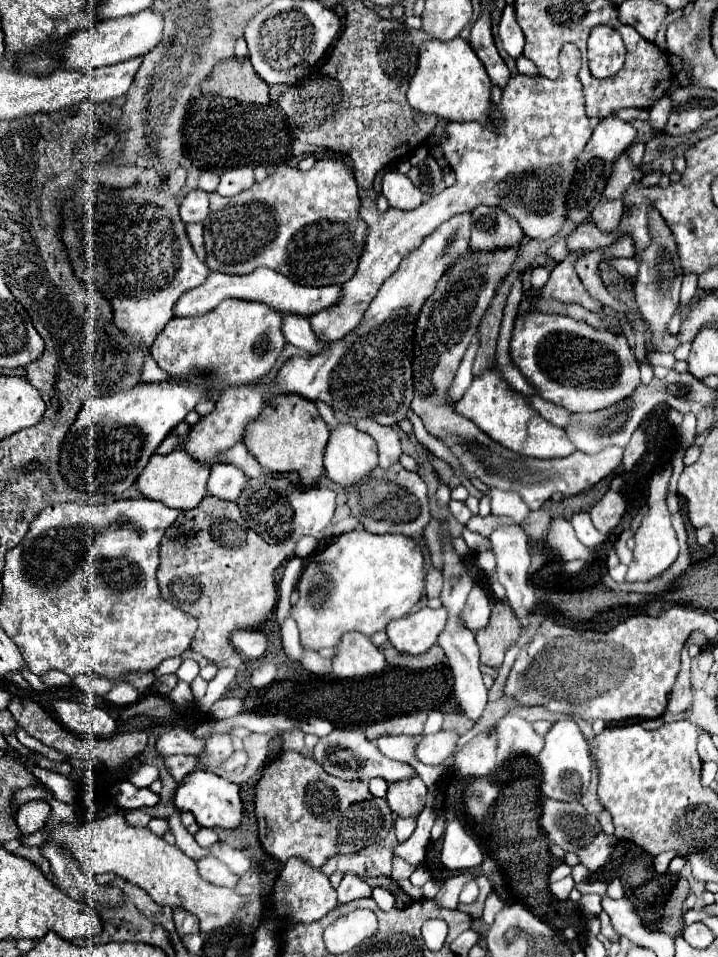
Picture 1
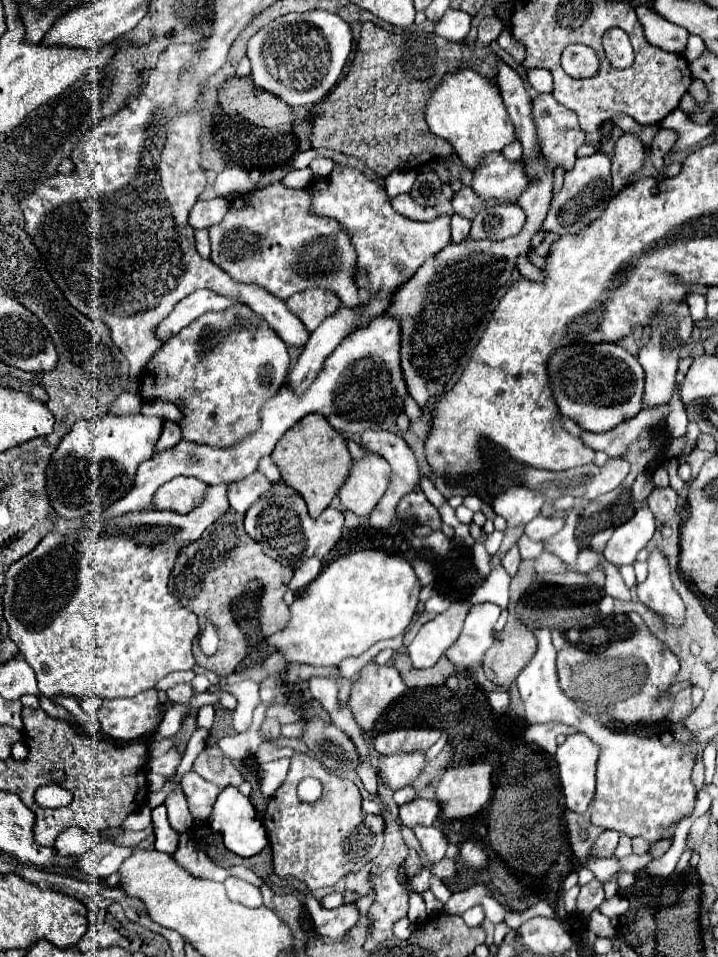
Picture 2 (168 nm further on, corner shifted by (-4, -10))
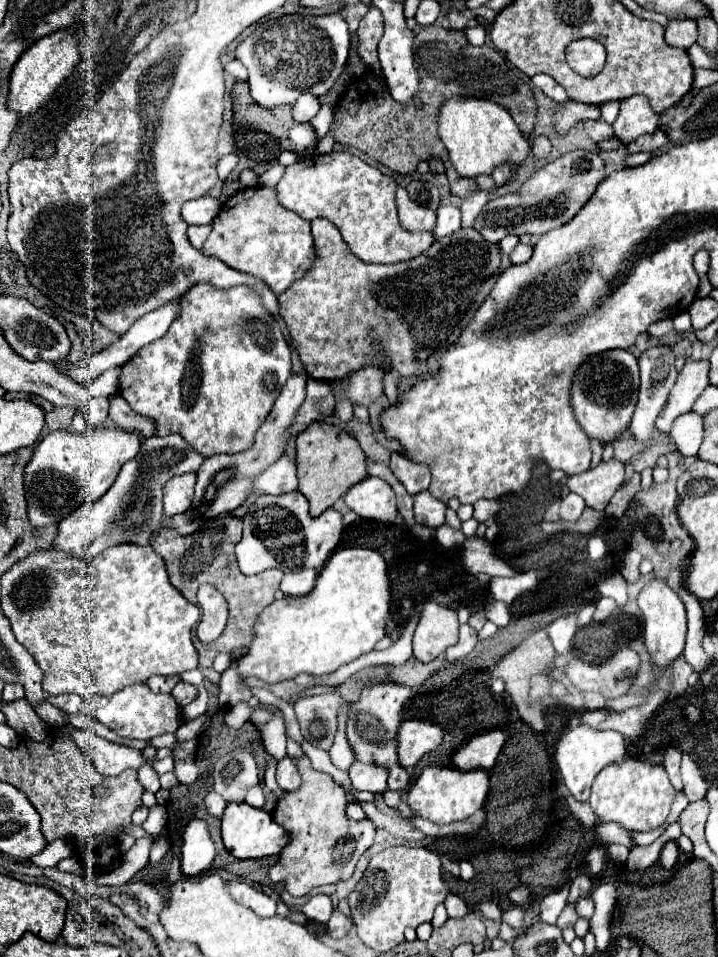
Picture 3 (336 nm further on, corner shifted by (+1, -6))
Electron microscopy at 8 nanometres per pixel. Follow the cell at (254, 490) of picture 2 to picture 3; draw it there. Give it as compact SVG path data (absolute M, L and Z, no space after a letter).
M281 456L281 460L253 480L253 494L285 494L293 490L297 490L295 462L287 456Z

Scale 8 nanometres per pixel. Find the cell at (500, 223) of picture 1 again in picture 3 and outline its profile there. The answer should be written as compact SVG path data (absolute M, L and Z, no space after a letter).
M573 150L555 162L545 164L525 184L513 192L487 202L475 220L475 230L489 242L499 242L507 234L545 234L567 224L593 196L599 182L605 178L605 164L597 152Z

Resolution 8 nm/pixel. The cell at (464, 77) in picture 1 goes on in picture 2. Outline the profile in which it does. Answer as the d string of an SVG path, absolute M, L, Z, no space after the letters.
M470 70L454 72L446 76L442 84L438 84L426 106L426 122L436 136L448 140L454 154L470 172L480 166L486 154L502 152L504 146L516 140L516 132L502 102L500 90L490 84L490 80L482 80L482 76Z

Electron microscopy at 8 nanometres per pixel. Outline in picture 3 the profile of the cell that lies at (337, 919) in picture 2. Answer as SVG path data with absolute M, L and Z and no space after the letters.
M335 908L333 914L331 914L331 918L329 918L329 922L327 922L327 934L331 938L343 938L349 932L351 926L353 926L353 922L343 912L339 912Z

